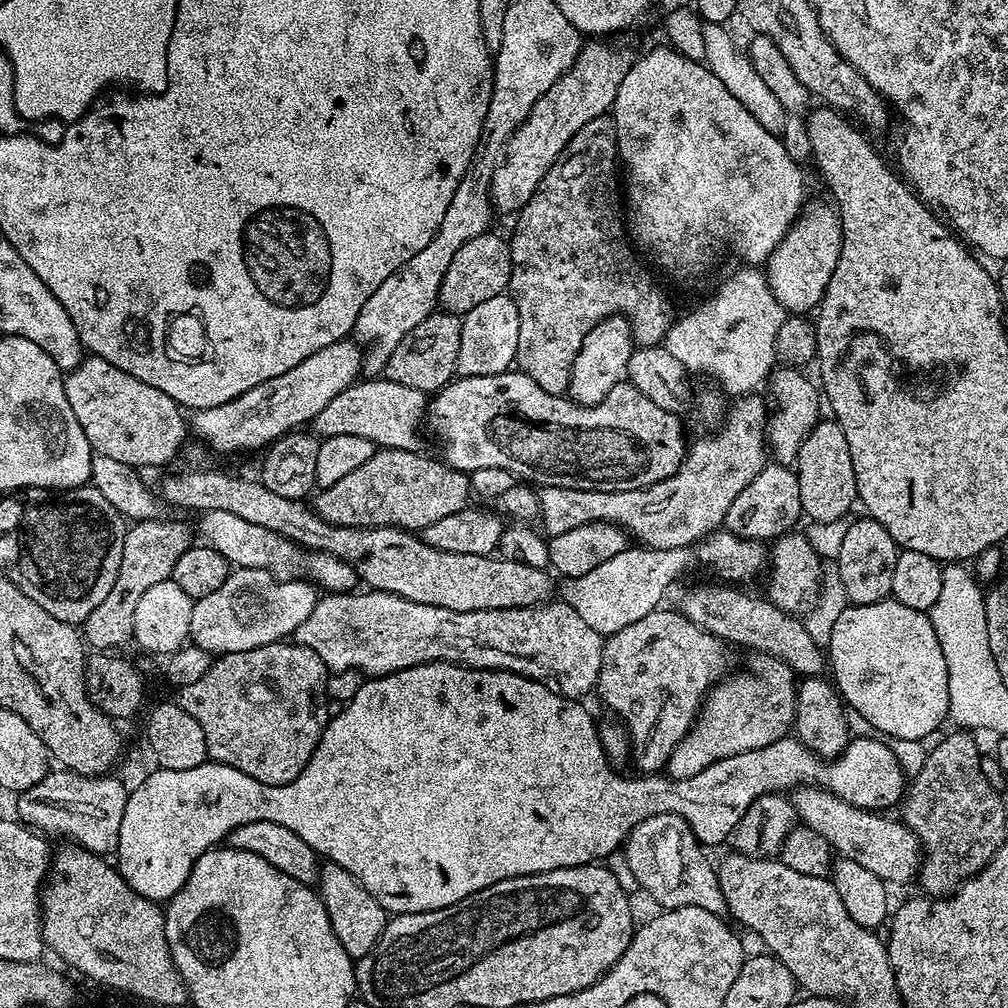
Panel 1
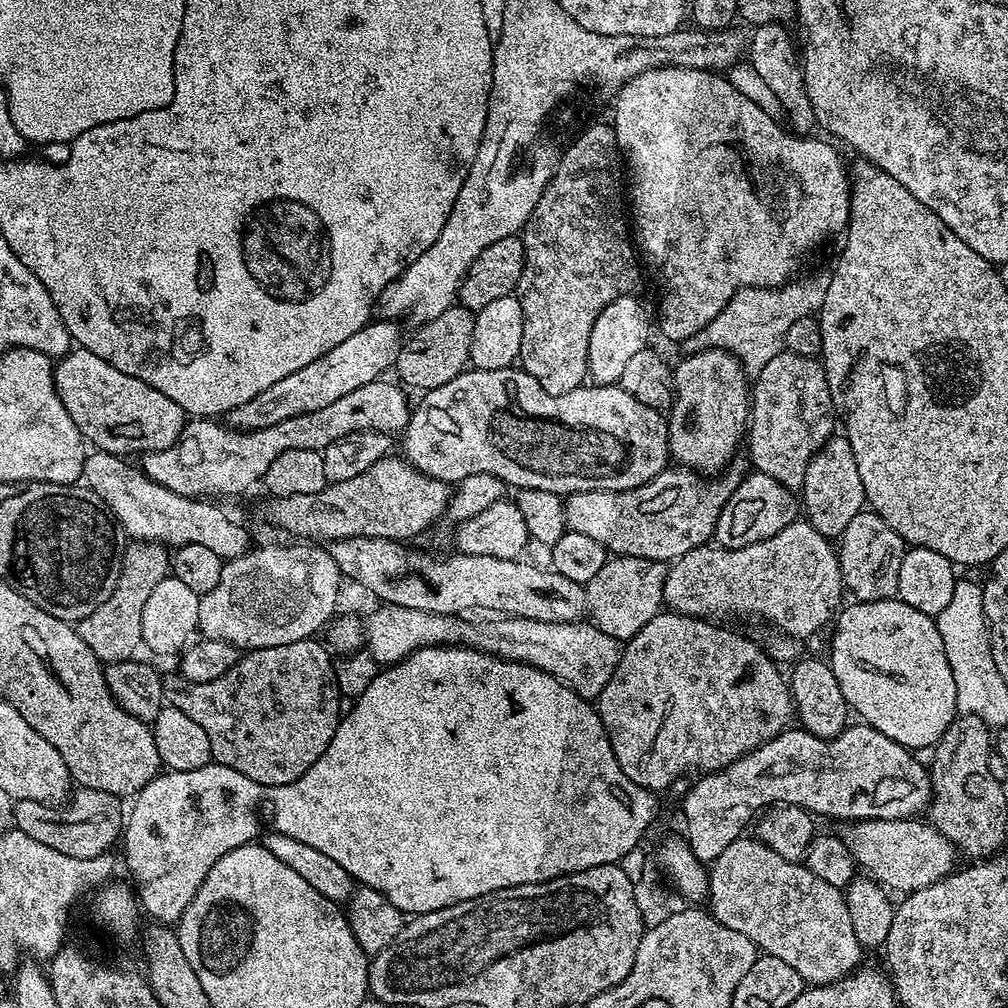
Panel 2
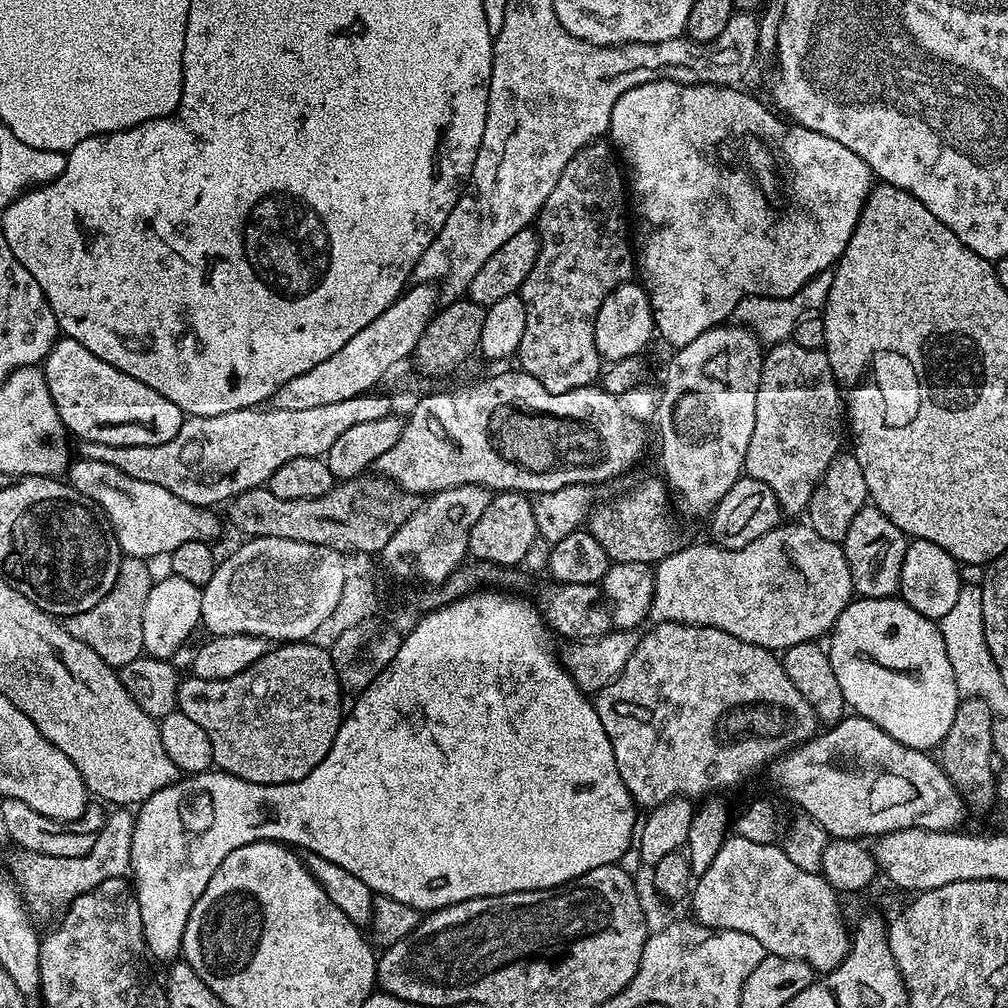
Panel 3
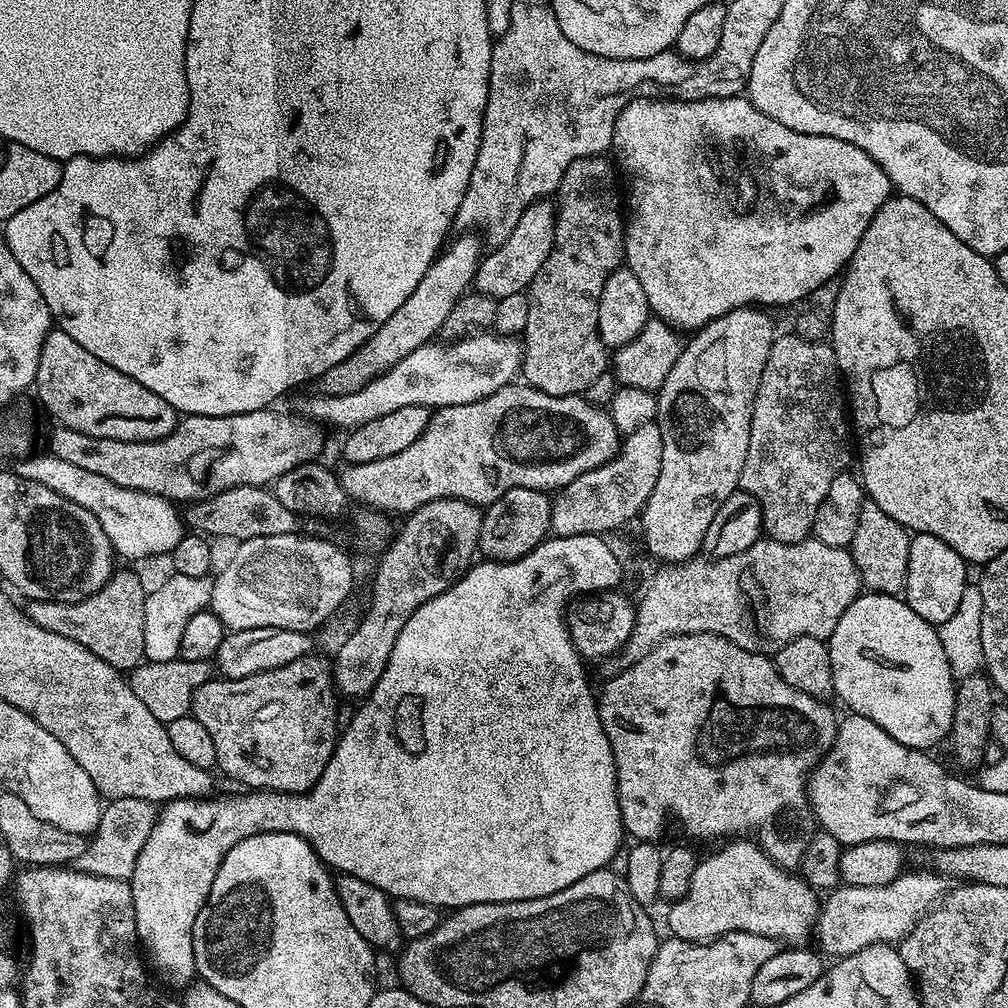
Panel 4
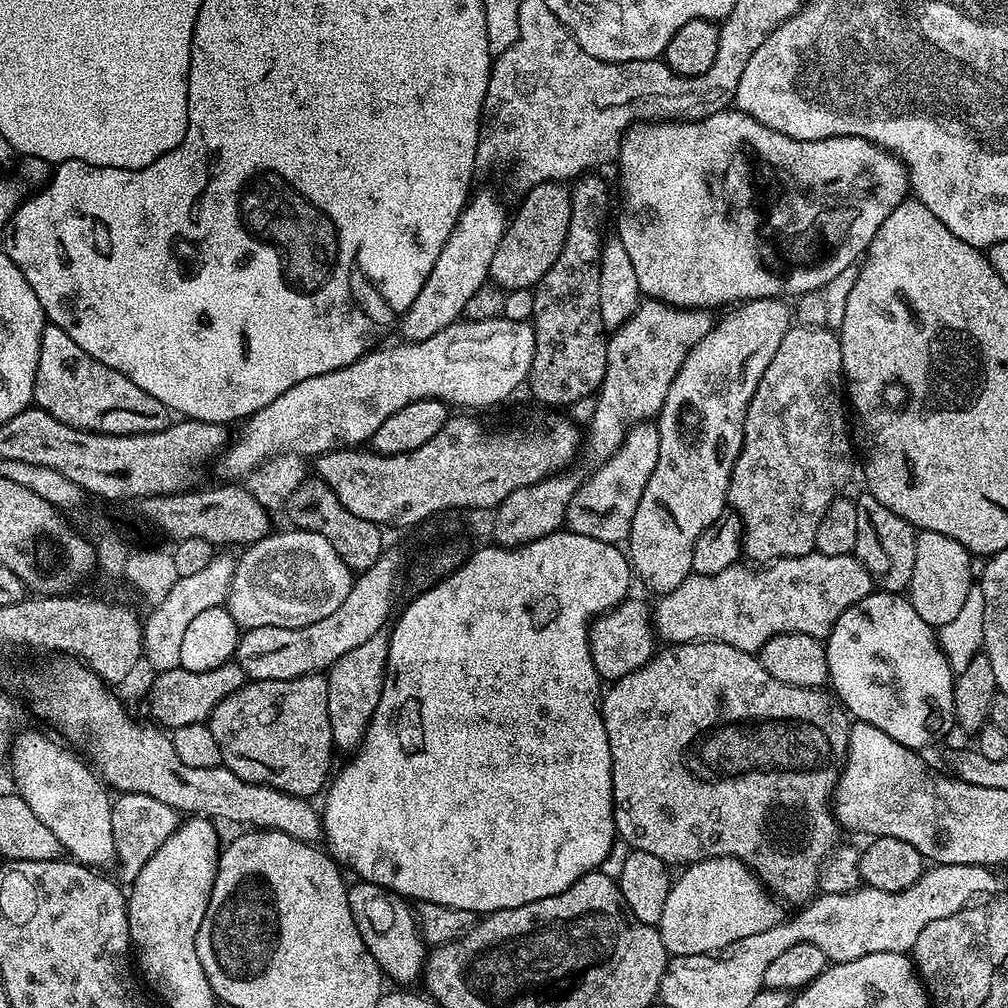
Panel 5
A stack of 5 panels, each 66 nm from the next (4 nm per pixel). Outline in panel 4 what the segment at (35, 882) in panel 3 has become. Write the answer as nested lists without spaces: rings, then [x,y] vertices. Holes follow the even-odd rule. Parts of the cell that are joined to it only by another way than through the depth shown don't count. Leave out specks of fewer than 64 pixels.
[[[118,798],[105,803],[100,813],[99,827],[83,854],[74,862],[75,871],[131,881],[138,854],[142,854],[142,846],[146,846],[146,838],[150,838],[150,830],[154,830],[157,819],[157,809],[145,800]]]

